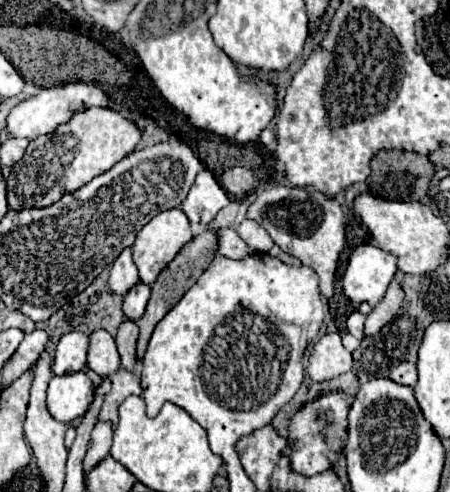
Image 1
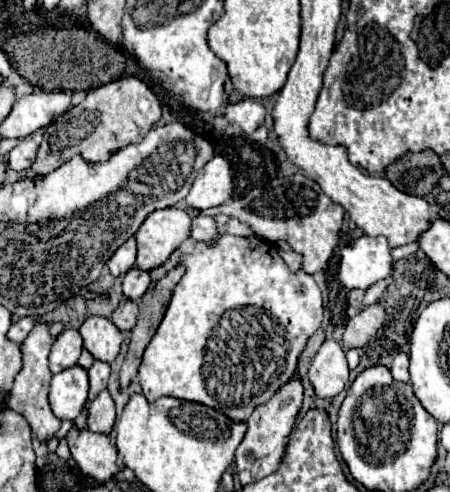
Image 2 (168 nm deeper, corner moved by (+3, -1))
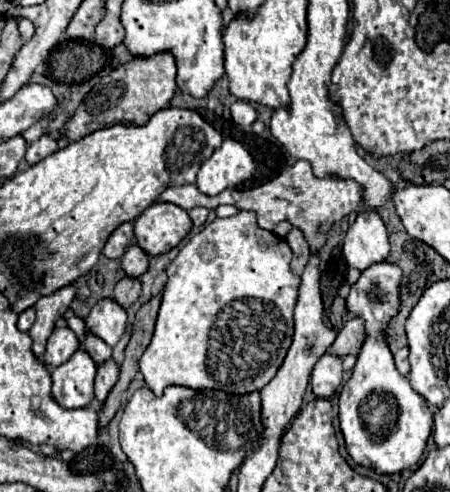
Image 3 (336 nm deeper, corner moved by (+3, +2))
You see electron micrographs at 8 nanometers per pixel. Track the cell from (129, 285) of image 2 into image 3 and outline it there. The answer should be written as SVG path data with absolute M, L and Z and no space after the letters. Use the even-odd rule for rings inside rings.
M131 244L125 256L121 258L121 266L129 278L139 278L149 268L149 256L137 244Z

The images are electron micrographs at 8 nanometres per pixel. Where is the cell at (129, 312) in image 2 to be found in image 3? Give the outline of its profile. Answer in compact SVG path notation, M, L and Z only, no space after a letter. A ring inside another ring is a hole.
M123 278L117 286L115 286L115 294L113 294L113 300L123 306L123 308L129 308L133 302L137 302L141 294L141 284L137 278Z

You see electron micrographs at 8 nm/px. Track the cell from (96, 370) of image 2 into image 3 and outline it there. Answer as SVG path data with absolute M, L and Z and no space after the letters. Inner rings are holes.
M87 332L85 344L83 344L83 350L95 360L97 366L103 366L111 358L111 348L103 340L99 340L97 336L91 336L89 332Z

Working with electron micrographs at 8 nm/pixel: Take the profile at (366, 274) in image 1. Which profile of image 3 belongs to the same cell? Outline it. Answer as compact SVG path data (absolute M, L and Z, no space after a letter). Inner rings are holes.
M365 210L347 230L343 242L343 258L349 268L363 272L377 262L385 262L389 248L387 230L379 212Z

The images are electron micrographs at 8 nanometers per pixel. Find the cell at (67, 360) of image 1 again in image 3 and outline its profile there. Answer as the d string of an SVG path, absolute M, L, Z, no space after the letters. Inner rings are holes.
M57 328L49 342L47 342L47 350L45 350L45 364L49 368L57 368L63 362L67 362L75 352L79 350L79 340L73 334L71 328Z

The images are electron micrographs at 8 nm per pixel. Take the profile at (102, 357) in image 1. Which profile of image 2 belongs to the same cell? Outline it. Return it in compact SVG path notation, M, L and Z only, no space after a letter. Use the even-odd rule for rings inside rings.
M91 317L79 327L79 333L83 339L83 347L89 349L95 359L111 363L119 355L123 333L115 327L115 323L111 323L111 319Z

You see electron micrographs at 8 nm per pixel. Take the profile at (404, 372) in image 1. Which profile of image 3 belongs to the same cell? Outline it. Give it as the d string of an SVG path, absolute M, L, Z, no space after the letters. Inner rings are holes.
M401 348L401 350L395 354L397 370L399 370L403 376L409 374L409 362L407 362L407 356L409 356L409 348Z

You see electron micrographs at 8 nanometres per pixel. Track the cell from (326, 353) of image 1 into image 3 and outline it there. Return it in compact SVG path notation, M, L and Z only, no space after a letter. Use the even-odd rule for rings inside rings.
M327 352L323 354L311 374L311 386L313 386L313 394L317 398L329 398L335 394L335 390L339 388L343 380L343 366L341 366L341 358Z

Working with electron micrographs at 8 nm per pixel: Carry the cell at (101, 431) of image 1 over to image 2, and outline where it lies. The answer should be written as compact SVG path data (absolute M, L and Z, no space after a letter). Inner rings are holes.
M103 389L93 401L87 403L87 427L95 433L111 433L115 423L115 401Z

